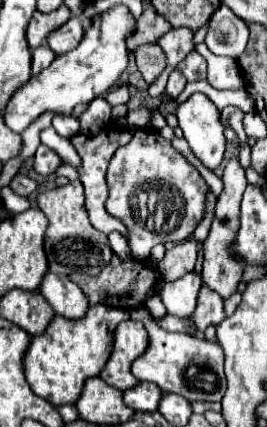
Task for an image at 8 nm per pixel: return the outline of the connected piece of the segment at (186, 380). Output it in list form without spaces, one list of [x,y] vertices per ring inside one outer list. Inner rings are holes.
[[[146,307],[130,310],[130,317],[145,325],[151,345],[147,353],[139,357],[133,365],[133,373],[139,381],[149,381],[161,387],[163,393],[177,393],[187,401],[221,401],[225,395],[225,375],[223,375],[223,349],[219,343],[209,343],[205,339],[195,339],[187,333],[169,333],[153,323],[153,317]]]

